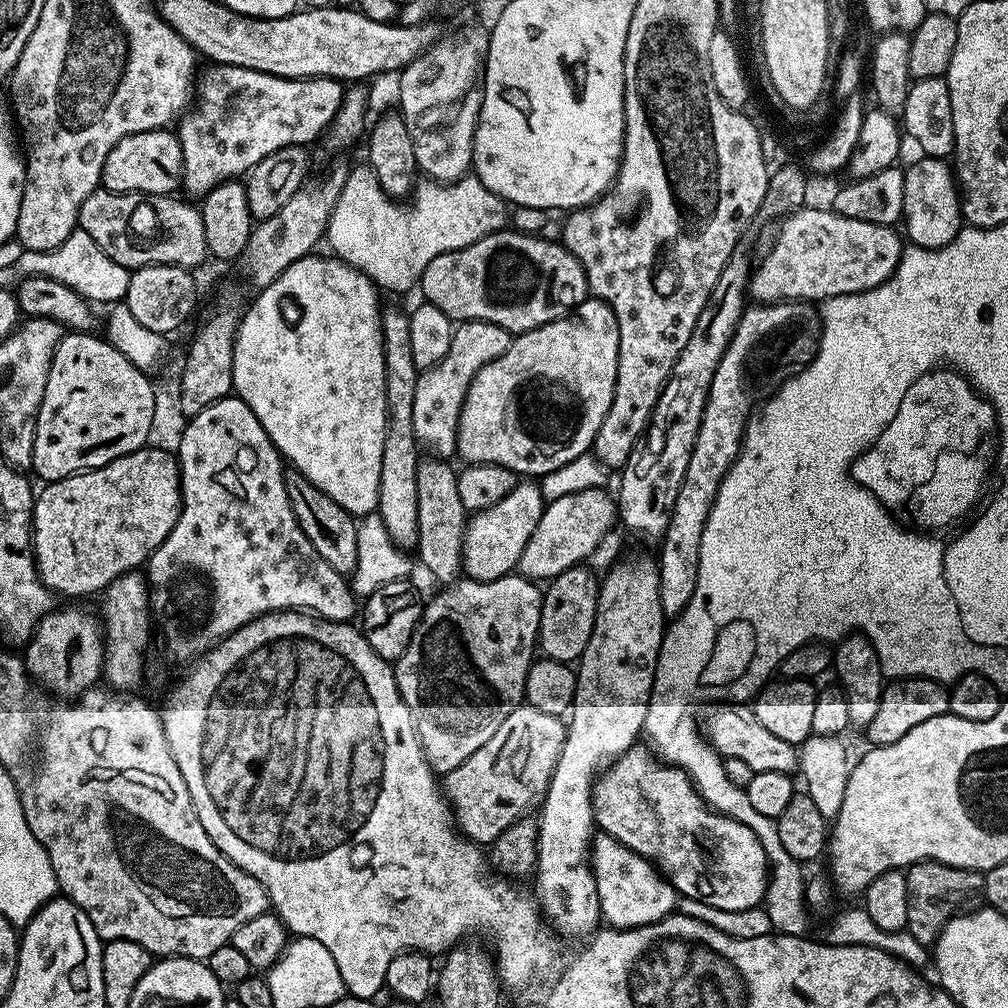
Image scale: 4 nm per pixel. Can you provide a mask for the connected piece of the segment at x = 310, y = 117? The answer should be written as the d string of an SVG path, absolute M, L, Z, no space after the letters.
M212 64L205 72L203 69L198 76L194 107L184 113L178 124L184 163L183 191L196 196L192 198L203 198L215 184L243 177L255 164L262 162L262 158L274 154L274 150L295 144L308 146L311 140L319 136L321 139L332 125L334 114L338 114L345 91L345 85L339 80L288 80L285 76L225 64Z

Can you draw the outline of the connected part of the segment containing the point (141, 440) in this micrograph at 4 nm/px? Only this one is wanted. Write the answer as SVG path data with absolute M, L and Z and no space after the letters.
M69 331L61 335L36 419L31 471L37 472L44 482L61 480L78 472L89 472L91 468L101 468L145 447L156 420L156 392L148 380L151 379L146 373L135 368L107 339L99 340L96 334L87 332Z

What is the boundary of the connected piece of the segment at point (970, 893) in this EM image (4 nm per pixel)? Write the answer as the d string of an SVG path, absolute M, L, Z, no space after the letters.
M919 860L906 869L908 877L908 905L906 922L908 931L925 946L935 945L938 934L950 922L950 918L962 912L975 912L985 903L985 873L975 872L969 868L951 868L937 860Z

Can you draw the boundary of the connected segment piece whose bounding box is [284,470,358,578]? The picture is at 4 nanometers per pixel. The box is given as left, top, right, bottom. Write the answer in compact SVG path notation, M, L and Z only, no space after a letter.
M288 470L284 473L286 494L290 498L290 506L294 510L294 518L298 518L298 526L302 526L302 534L310 538L310 546L322 554L322 562L330 566L339 576L348 578L356 571L358 560L358 520L351 516L334 498L322 494L314 482L310 482L301 472Z

